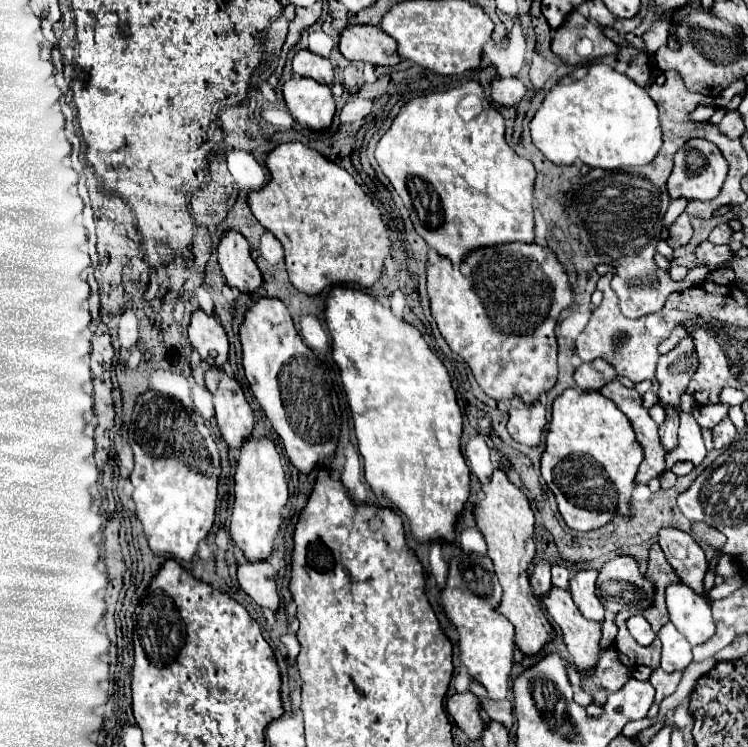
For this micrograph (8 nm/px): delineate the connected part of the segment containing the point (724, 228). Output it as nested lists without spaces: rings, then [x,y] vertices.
[[[722,223],[722,225],[718,225],[718,227],[712,229],[708,241],[710,243],[720,243],[720,245],[722,243],[730,243],[730,235],[732,235],[732,229],[726,223]]]

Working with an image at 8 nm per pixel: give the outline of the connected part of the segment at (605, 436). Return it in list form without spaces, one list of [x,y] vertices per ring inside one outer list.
[[[566,389],[554,399],[552,421],[546,433],[546,449],[542,453],[542,477],[558,501],[560,515],[566,525],[576,531],[592,531],[606,525],[614,513],[628,515],[628,501],[634,489],[634,475],[642,461],[642,447],[636,441],[628,417],[602,393]]]

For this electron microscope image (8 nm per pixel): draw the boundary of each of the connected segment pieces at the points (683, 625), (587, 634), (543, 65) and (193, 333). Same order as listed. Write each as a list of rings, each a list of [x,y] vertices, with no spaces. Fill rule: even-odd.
[[[668,585],[666,587],[666,605],[670,621],[676,629],[692,643],[704,643],[714,635],[714,621],[708,601],[694,593],[688,585]]]
[[[552,587],[546,595],[540,599],[548,611],[548,615],[554,619],[554,623],[562,629],[564,643],[568,647],[568,653],[574,661],[574,665],[580,671],[586,671],[596,665],[598,661],[598,639],[600,639],[600,623],[594,623],[586,617],[582,617],[580,609],[574,605],[570,591],[562,591],[558,587]]]
[[[534,53],[532,65],[530,65],[530,81],[534,83],[536,89],[542,89],[544,81],[558,69],[558,65],[554,61],[548,61],[546,57],[542,57],[540,53]]]
[[[196,309],[188,325],[188,337],[192,347],[200,353],[208,365],[224,365],[228,359],[228,337],[214,315]]]

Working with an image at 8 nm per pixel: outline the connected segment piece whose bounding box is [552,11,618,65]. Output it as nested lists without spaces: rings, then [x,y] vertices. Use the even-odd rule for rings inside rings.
[[[572,11],[566,15],[562,27],[558,31],[554,31],[554,39],[552,39],[552,51],[556,55],[560,55],[566,63],[580,63],[578,53],[576,53],[576,41],[588,37],[594,43],[594,51],[590,59],[602,57],[602,55],[610,55],[616,53],[618,47],[616,43],[612,43],[608,37],[604,37],[602,29],[594,23],[590,23],[586,17],[582,17],[578,11]]]

